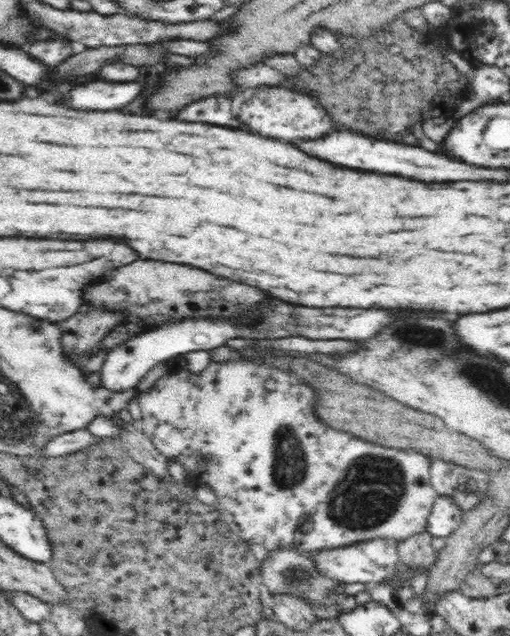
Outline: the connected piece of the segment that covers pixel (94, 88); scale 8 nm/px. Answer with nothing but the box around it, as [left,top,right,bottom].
[66,81,146,111]

